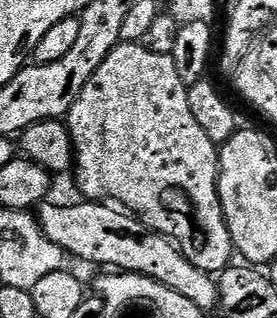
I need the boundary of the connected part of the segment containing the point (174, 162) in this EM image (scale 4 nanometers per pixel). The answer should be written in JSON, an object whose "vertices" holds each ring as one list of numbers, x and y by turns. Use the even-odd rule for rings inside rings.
{"vertices":[[121,41,120,45,110,52,110,56,106,56,106,60,102,60,98,72,94,72,94,76,90,76,90,84,86,84,86,88,82,88,82,96,78,96,78,100,70,108,66,125,71,133,74,145,74,171,76,170,76,182,80,185,81,192,84,193,81,195,88,200,107,200,109,203,119,204,123,209,135,214,151,230,157,230,159,234,165,234,165,236,171,238,179,246,180,251,198,268,216,276,233,265,232,232,228,227,228,220,224,215,224,205,220,199,220,151,218,143,206,134,206,128,202,128,202,124,194,116,188,99,189,89,189,83,185,82,184,77,180,75,178,64,172,55,154,52,149,46,140,42]]}

